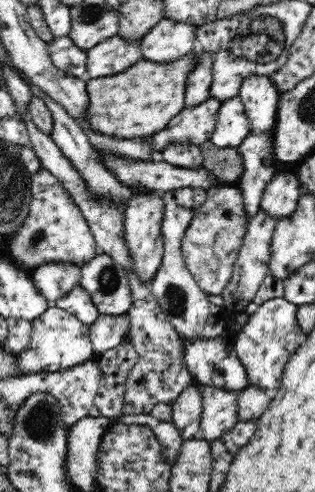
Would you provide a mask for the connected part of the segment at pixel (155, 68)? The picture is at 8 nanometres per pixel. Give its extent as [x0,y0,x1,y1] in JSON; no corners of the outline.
[86,50,196,139]

